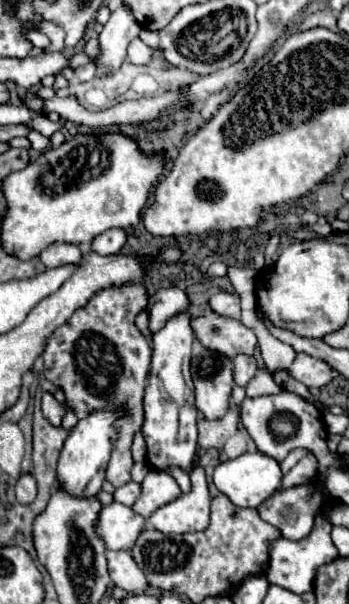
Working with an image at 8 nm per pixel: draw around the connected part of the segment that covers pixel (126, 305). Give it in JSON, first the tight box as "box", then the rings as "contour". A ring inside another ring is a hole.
{"box":[42,283,152,487],"contour":[[[144,283],[98,291],[84,307],[80,307],[72,315],[72,319],[66,325],[62,325],[46,341],[46,347],[42,351],[44,377],[64,391],[66,407],[76,415],[76,419],[84,419],[90,413],[98,413],[98,411],[114,411],[114,419],[116,419],[114,421],[114,451],[106,467],[106,479],[114,487],[124,485],[124,481],[130,481],[130,471],[134,467],[130,447],[132,447],[134,435],[140,433],[144,425],[144,385],[146,385],[146,377],[150,369],[152,349],[146,337],[142,335],[142,331],[136,327],[136,317],[142,311],[148,311],[150,295],[152,293]]]}

